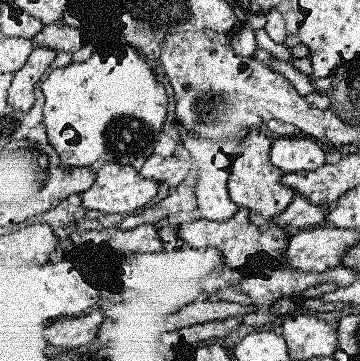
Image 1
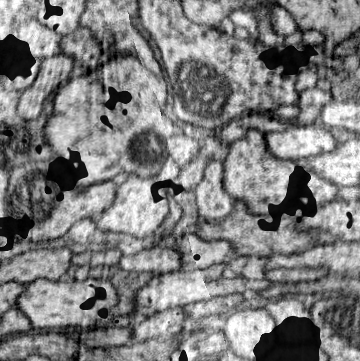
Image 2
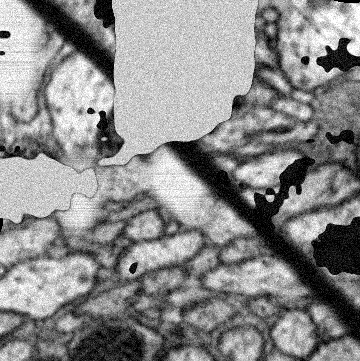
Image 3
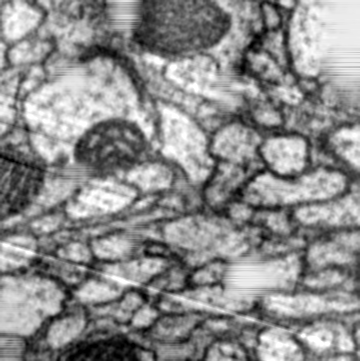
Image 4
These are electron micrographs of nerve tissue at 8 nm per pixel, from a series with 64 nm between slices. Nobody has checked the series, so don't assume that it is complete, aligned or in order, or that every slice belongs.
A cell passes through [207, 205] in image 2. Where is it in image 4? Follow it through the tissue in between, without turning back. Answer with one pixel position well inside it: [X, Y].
[185, 144]

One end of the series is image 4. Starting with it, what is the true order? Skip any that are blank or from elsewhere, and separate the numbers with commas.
4, 3, 1, 2

